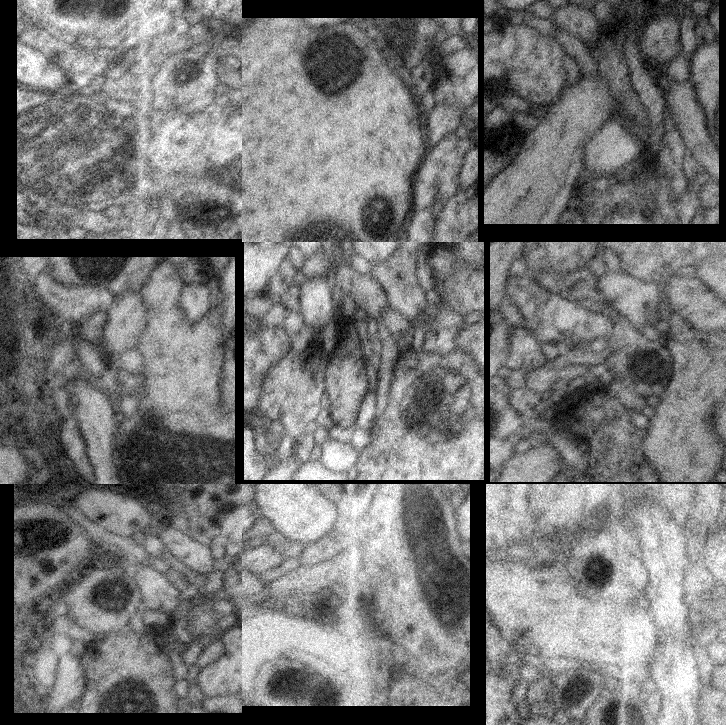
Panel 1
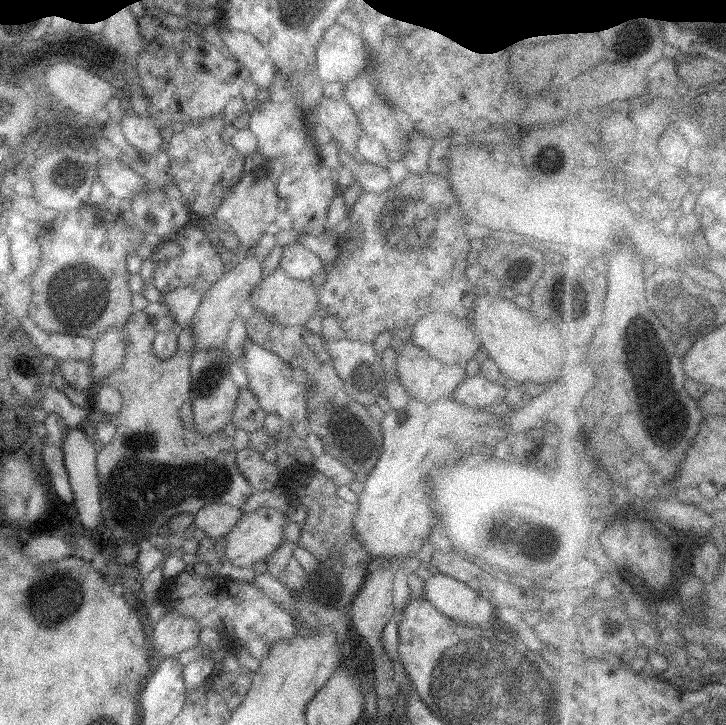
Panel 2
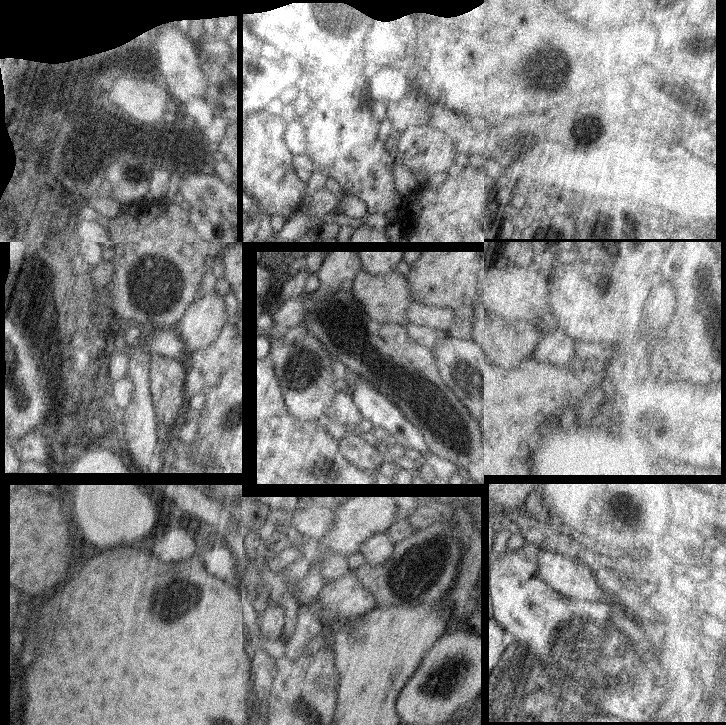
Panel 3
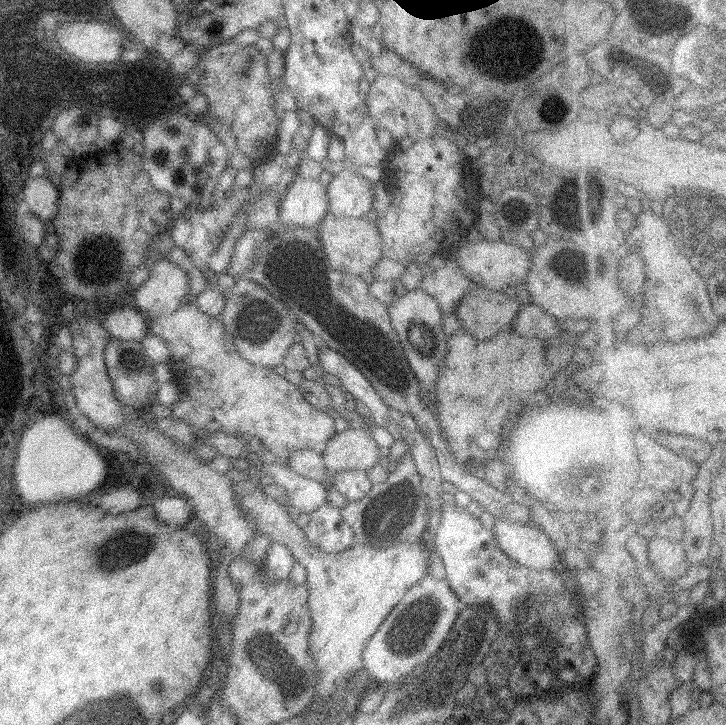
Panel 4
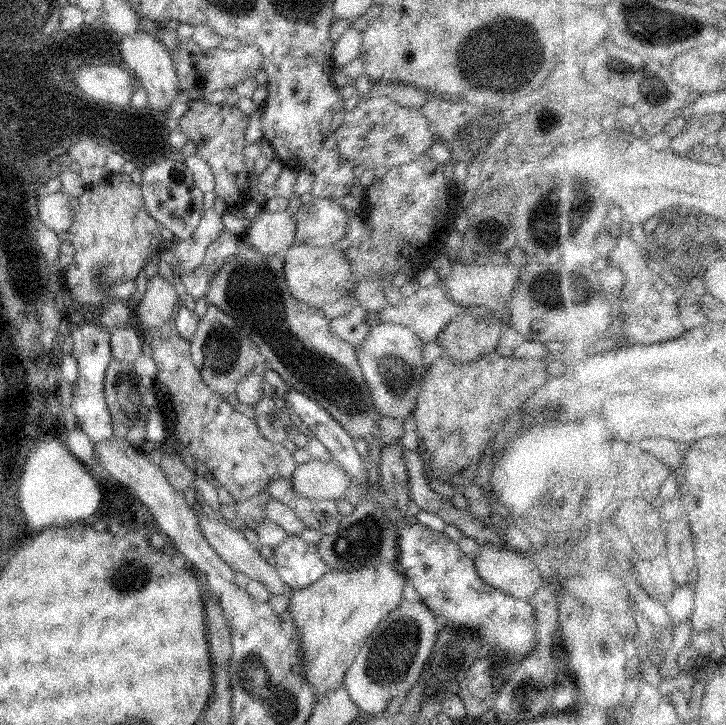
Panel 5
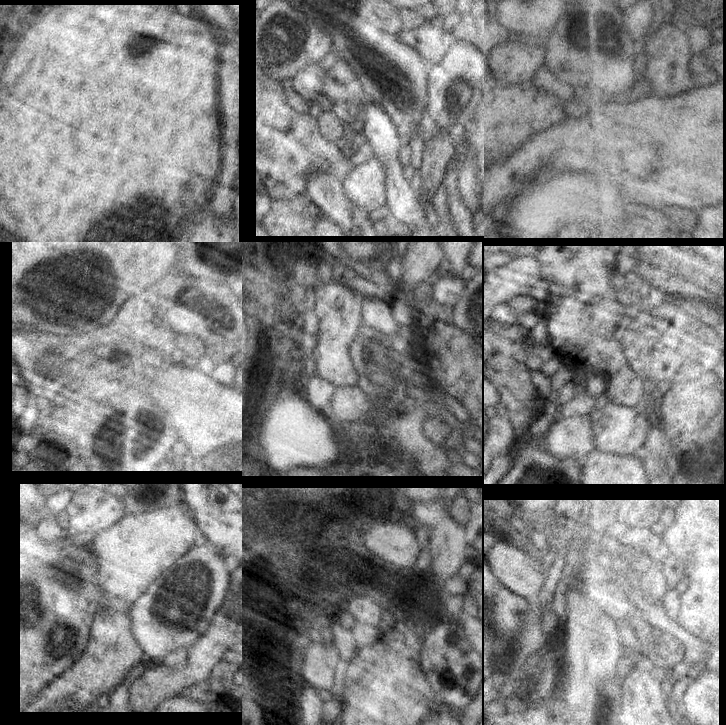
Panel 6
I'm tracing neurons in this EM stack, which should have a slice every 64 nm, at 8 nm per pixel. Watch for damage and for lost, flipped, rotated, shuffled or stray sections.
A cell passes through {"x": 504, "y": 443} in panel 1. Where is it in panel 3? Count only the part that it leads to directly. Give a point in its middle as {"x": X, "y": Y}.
{"x": 313, "y": 521}

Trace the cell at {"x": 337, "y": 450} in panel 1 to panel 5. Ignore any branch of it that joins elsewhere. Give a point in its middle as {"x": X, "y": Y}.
{"x": 319, "y": 223}

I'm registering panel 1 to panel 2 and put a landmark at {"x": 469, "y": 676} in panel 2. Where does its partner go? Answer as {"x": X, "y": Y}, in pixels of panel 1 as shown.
{"x": 40, "y": 137}

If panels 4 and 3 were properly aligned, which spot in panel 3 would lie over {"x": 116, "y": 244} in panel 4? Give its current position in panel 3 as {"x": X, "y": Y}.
{"x": 174, "y": 271}

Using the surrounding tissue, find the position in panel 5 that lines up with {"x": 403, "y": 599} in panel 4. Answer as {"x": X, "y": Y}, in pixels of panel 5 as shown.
{"x": 376, "y": 629}

